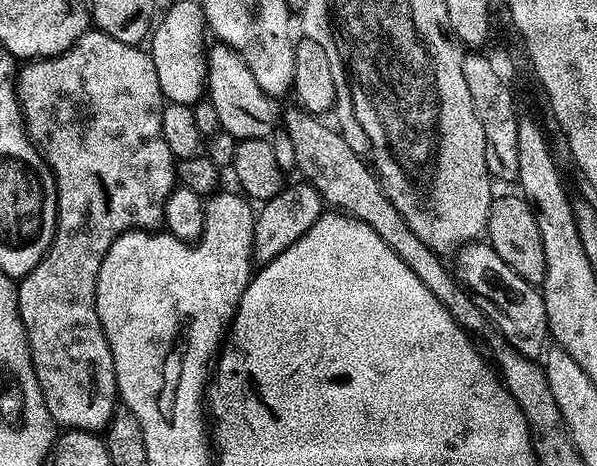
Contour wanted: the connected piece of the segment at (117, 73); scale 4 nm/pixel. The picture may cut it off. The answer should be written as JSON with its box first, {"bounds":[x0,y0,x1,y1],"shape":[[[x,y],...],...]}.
{"bounds":[16,27,177,434],"shape":[[[92,27],[76,40],[74,47],[67,49],[61,57],[32,59],[28,65],[16,74],[16,97],[20,101],[20,110],[24,113],[24,124],[28,126],[28,136],[32,144],[44,156],[44,162],[52,169],[56,180],[56,233],[52,237],[50,247],[44,252],[44,258],[25,277],[19,278],[16,294],[18,295],[18,311],[26,331],[26,339],[30,347],[30,359],[34,363],[34,375],[38,379],[38,387],[42,391],[42,399],[46,403],[46,411],[50,411],[53,422],[65,430],[84,429],[88,433],[99,434],[107,429],[112,414],[118,409],[116,376],[114,375],[114,359],[108,350],[106,335],[100,326],[96,314],[96,276],[98,267],[110,251],[110,247],[129,231],[156,231],[164,220],[164,208],[172,190],[177,188],[176,166],[170,147],[166,147],[166,139],[162,139],[162,111],[165,107],[164,93],[158,87],[158,71],[154,71],[152,54],[140,45],[118,43],[110,35]]]}

